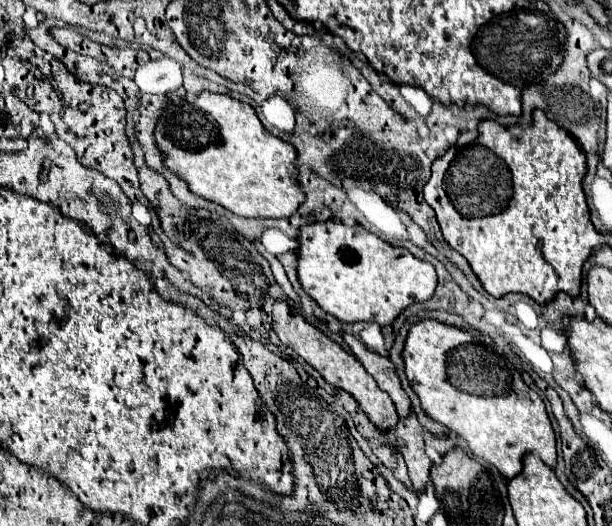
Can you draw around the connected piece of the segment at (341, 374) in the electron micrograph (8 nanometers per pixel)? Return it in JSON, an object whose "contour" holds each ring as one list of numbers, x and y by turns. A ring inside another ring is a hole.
{"contour":[[278,299,274,303,274,309,272,309,272,317,274,317,274,331,278,333,280,341,290,347,292,351,296,351,302,359,306,359,330,385,338,387,338,389,344,389,348,391,362,407,362,411,372,419,372,423,386,431,390,427,394,427,398,423,398,413,396,413,396,407,392,403,392,399,388,397,388,393,384,393,376,381,366,373,366,369,362,367,362,363,348,351,344,351,336,341,332,341,328,335,324,335,320,329,316,329,314,325,310,325,300,311,296,311,288,301,284,299]]}

